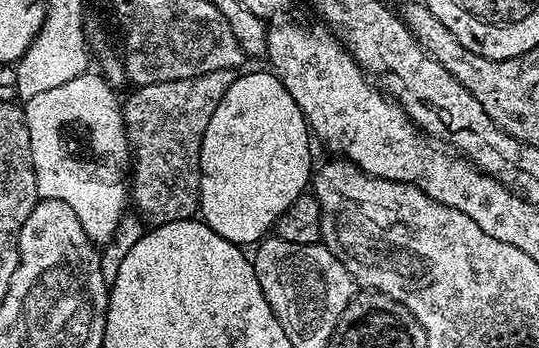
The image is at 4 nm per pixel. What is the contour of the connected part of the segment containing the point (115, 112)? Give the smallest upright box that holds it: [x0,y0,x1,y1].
[23,70,131,246]

